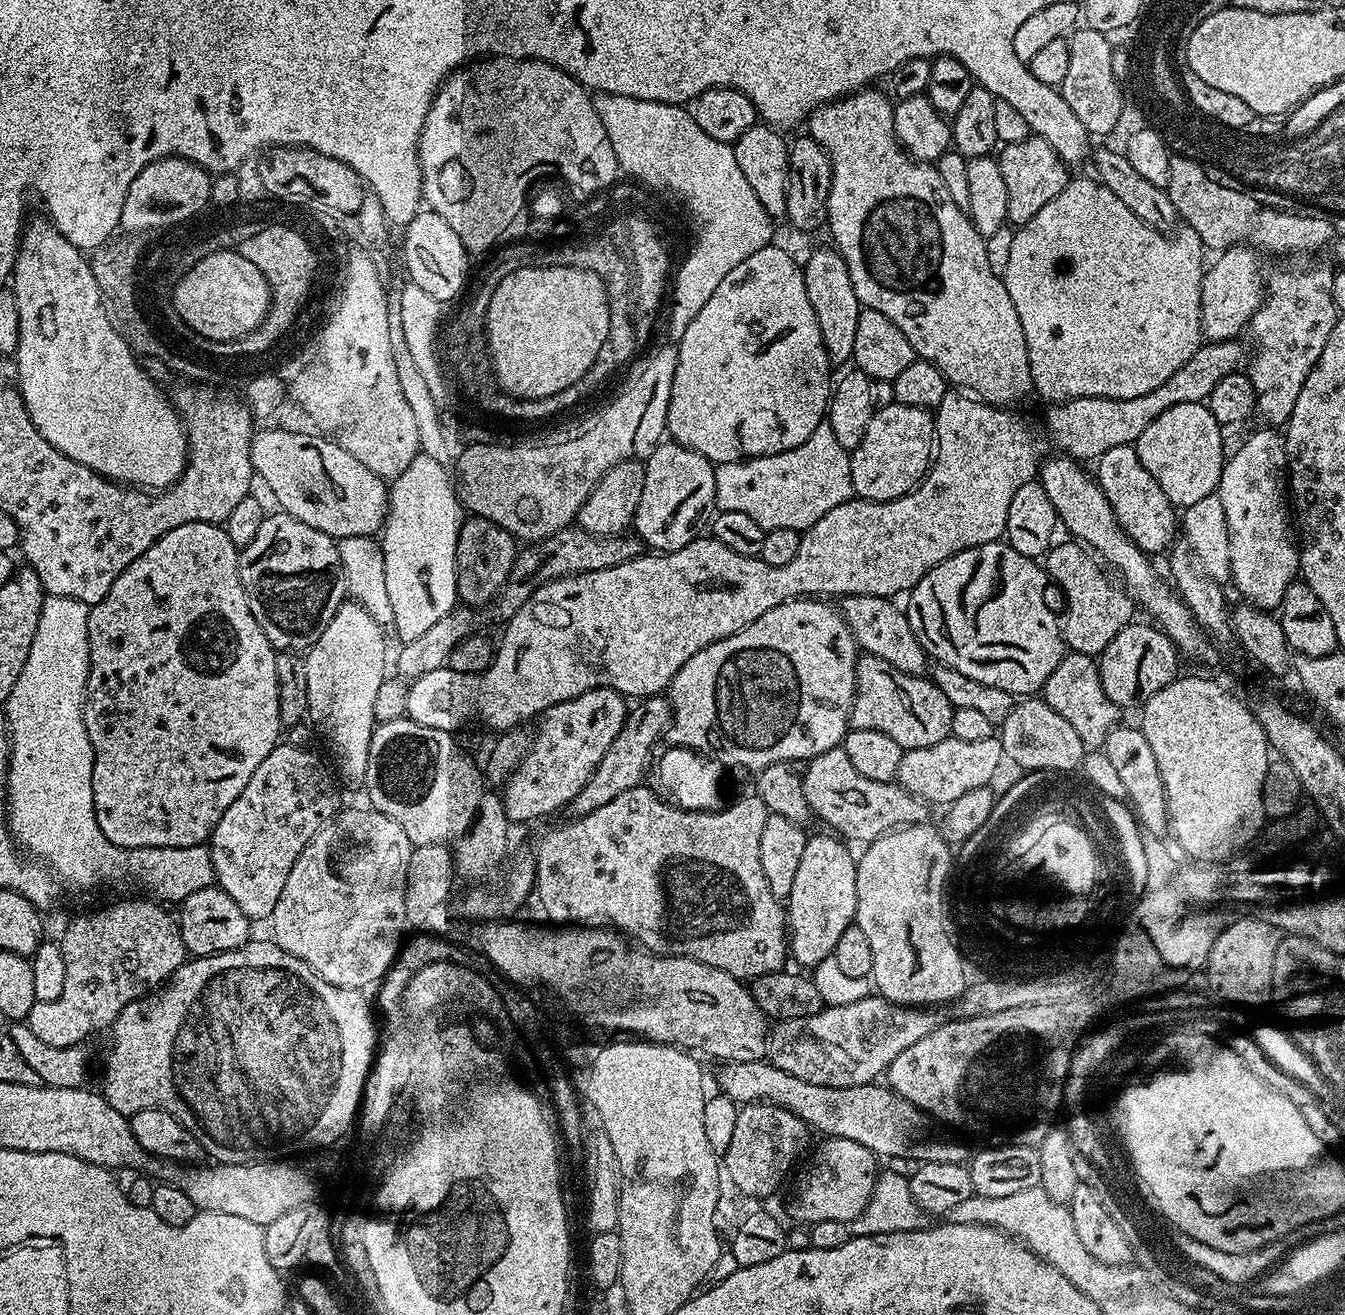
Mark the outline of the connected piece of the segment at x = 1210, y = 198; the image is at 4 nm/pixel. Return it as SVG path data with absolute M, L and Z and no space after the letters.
M1173 154L1170 158L1170 178L1166 191L1170 202L1174 202L1177 217L1192 228L1194 234L1198 234L1205 249L1212 251L1213 248L1213 253L1219 254L1225 248L1239 245L1243 241L1240 239L1243 236L1245 239L1251 233L1258 205L1254 197L1239 192L1239 187L1226 186L1223 179L1215 180L1207 170L1209 169L1199 160Z

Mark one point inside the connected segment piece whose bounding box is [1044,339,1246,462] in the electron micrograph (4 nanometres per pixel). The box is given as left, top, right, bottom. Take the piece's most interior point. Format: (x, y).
(1084, 428)

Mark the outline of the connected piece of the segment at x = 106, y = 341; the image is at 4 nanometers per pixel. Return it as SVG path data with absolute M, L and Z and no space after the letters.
M39 214L27 221L22 229L20 248L16 251L16 261L12 267L10 277L10 291L17 300L18 322L20 323L20 341L14 353L16 360L16 376L20 379L18 391L24 400L26 410L42 438L50 442L66 458L74 458L82 466L94 470L99 476L105 476L108 480L114 480L117 484L139 488L141 490L167 490L180 479L184 473L184 467L188 465L188 434L184 431L179 412L176 411L173 401L168 400L160 393L160 388L140 369L141 361L137 353L133 352L127 340L120 335L120 329L116 327L109 309L102 303L100 287L94 282L94 274L89 257L81 249L71 244L64 235L56 229L55 224L47 215Z

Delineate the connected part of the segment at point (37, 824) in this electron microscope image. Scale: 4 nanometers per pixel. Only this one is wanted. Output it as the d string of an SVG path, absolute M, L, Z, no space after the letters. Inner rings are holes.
M45 595L26 666L22 666L14 690L3 701L10 737L8 831L25 853L45 852L51 871L72 888L133 880L157 901L182 902L197 890L213 887L216 875L211 851L204 844L181 848L114 846L102 834L94 814L94 754L84 725L84 691L90 658L89 611L89 605L74 598Z

